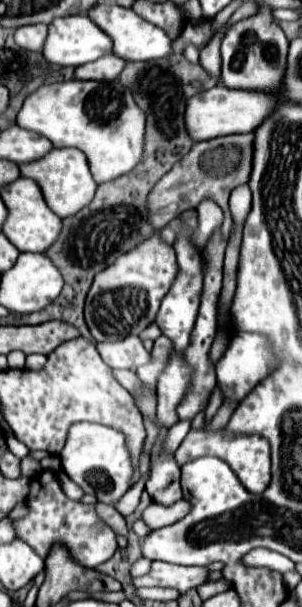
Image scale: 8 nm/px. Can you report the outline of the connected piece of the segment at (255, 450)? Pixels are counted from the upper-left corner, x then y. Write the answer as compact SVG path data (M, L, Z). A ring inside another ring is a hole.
M204 425L200 431L190 431L186 435L182 445L174 453L174 459L176 459L178 467L182 467L182 463L188 463L190 459L196 459L196 457L202 457L202 455L216 455L216 457L224 459L234 469L234 473L238 475L242 485L246 489L250 489L250 493L262 493L270 483L270 445L260 435L226 437L226 435L222 435L222 431L208 433L206 425Z

